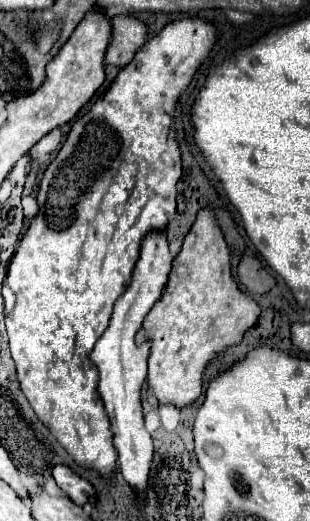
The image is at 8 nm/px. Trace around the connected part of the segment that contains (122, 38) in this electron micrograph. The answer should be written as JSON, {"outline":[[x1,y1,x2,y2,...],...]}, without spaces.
{"outline":[[132,16,112,18,112,38,106,50,106,62,124,68,134,58,134,50,146,42,146,28]]}

